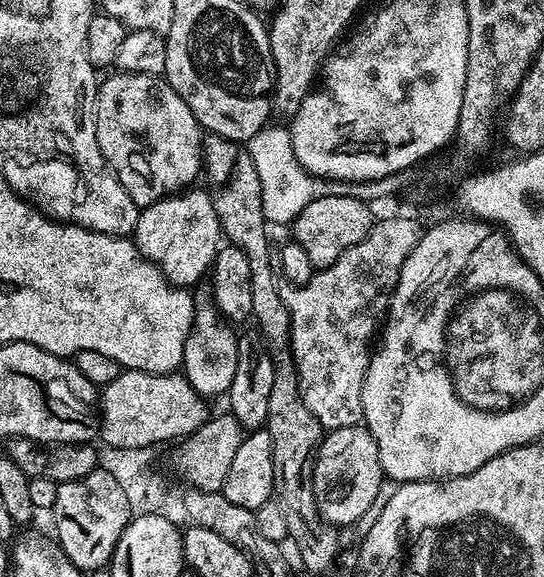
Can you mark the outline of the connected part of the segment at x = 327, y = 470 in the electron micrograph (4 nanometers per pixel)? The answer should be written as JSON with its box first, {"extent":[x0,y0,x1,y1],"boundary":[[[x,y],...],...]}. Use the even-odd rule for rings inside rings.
{"extent":[311,426,385,529],"boundary":[[[366,426],[327,431],[323,442],[319,444],[319,450],[315,452],[315,468],[311,480],[319,516],[326,523],[334,523],[338,528],[346,529],[350,523],[357,522],[371,506],[374,508],[375,498],[385,484],[385,476],[377,441]]]}

